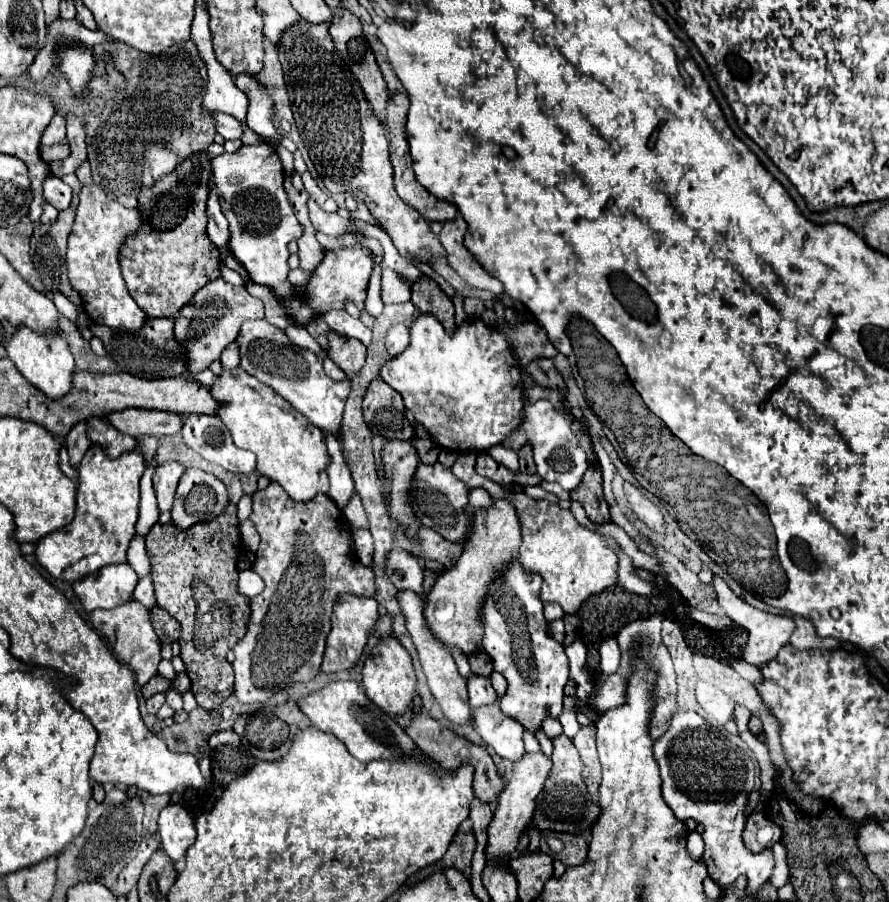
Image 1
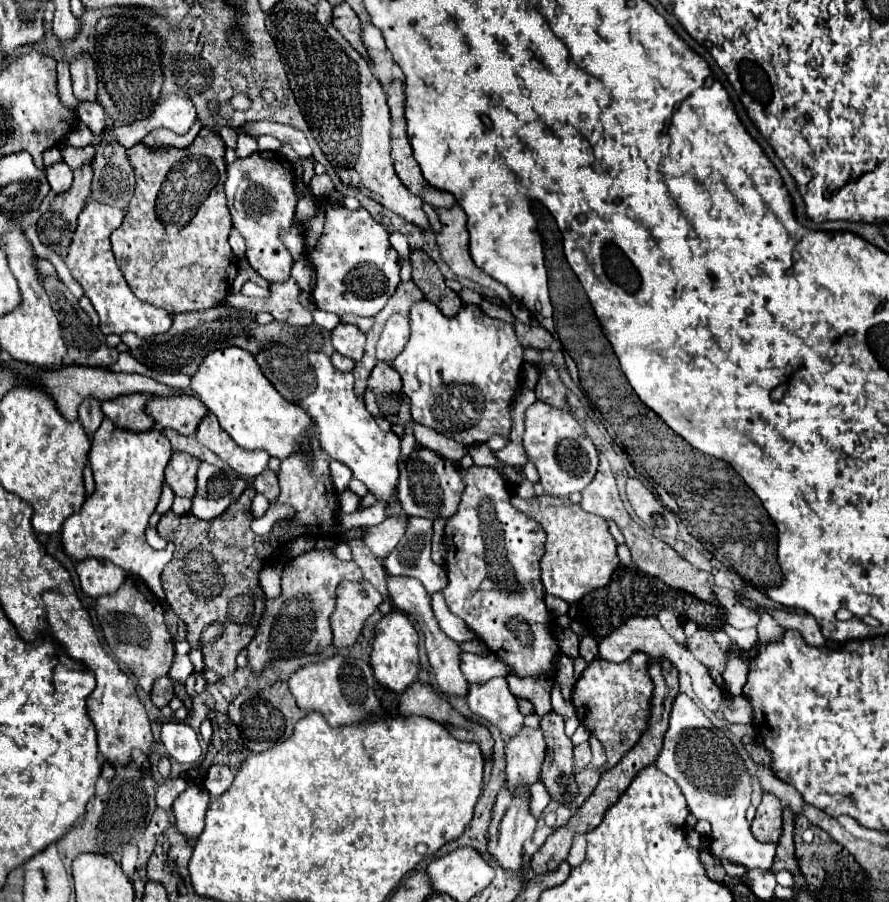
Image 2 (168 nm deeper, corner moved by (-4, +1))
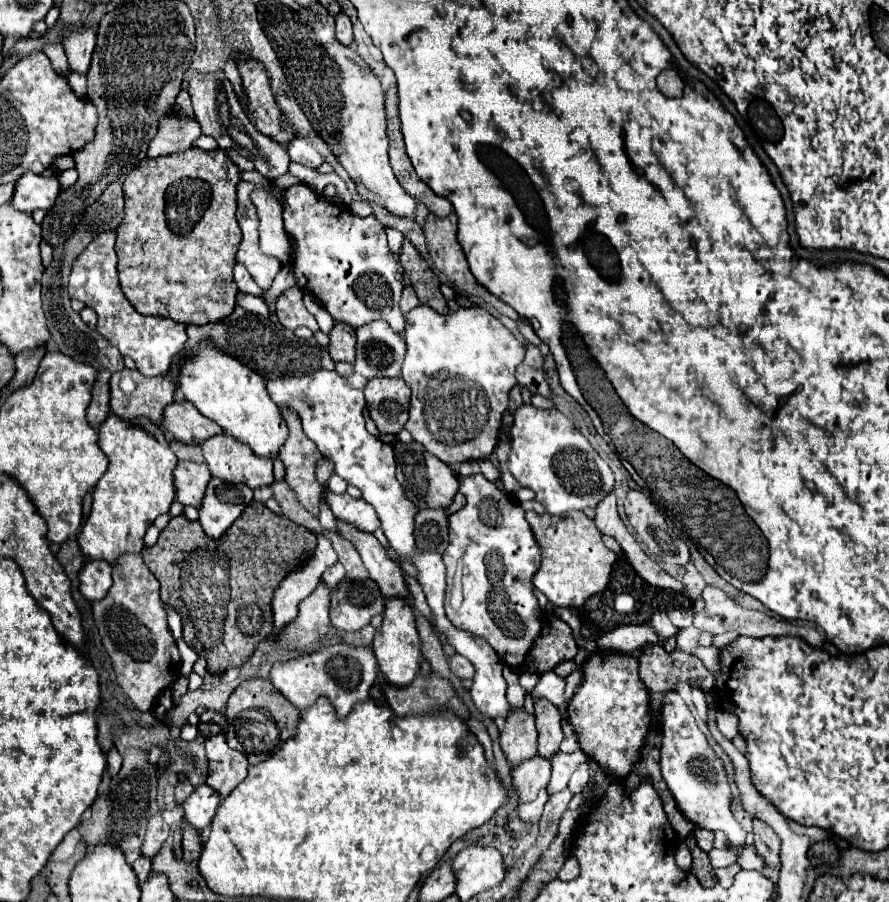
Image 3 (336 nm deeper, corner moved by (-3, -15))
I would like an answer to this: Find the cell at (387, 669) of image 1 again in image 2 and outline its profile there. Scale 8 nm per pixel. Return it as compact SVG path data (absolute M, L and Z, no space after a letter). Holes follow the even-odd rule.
M392 610L390 614L386 614L376 624L376 638L372 644L370 664L374 668L376 680L394 692L402 692L404 688L408 688L408 684L412 684L416 680L416 676L420 672L420 666L418 666L418 634L416 634L414 626L410 624L410 620L404 612Z

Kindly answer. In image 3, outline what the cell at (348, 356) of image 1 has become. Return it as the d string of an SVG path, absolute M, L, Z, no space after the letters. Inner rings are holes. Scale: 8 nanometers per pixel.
M337 322L333 330L329 332L331 344L329 344L329 354L333 362L355 362L355 348L357 348L357 338L355 330L343 322Z

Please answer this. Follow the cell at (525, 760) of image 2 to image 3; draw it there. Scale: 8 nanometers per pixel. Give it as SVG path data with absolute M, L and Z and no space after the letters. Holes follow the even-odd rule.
M511 710L505 718L501 730L501 748L507 756L507 762L515 768L519 762L537 756L537 728L531 714L521 710Z

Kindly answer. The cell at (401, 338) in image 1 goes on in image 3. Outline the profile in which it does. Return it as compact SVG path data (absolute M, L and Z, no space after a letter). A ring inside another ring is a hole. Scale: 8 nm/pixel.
M375 320L357 328L357 360L355 372L369 378L401 376L405 356L405 338L389 328L387 322Z

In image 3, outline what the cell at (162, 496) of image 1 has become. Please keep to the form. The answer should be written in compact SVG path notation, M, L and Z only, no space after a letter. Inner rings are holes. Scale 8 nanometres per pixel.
M179 462L175 472L175 498L177 502L181 502L183 506L193 506L199 508L203 494L205 494L205 486L211 480L209 468L207 464L195 464L195 462Z

